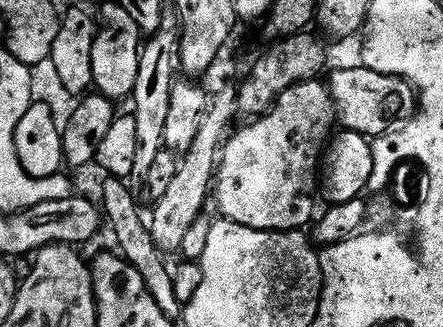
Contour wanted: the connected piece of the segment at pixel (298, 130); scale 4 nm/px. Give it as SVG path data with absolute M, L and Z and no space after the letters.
M309 81L286 89L268 114L249 122L249 127L223 144L214 176L214 203L216 199L219 214L250 229L307 228L317 214L320 160L336 122L336 107L323 82Z

